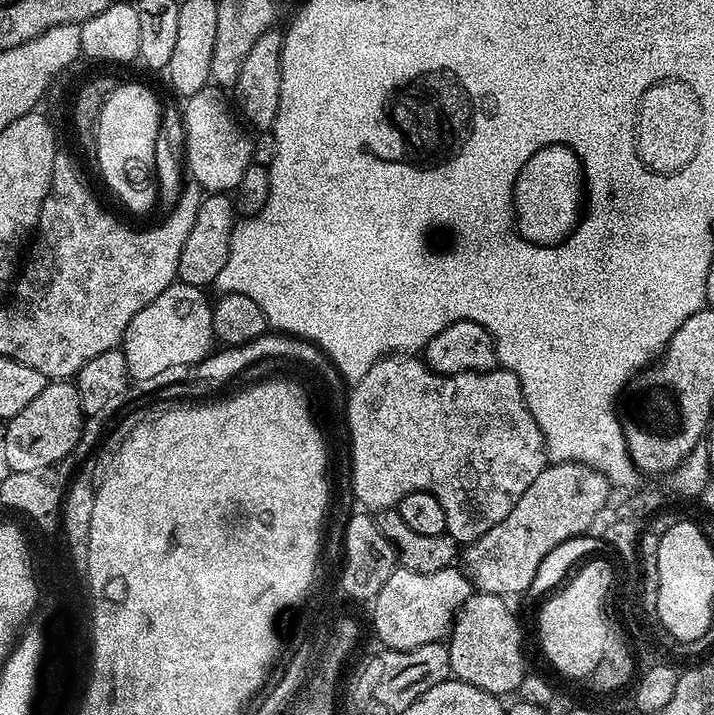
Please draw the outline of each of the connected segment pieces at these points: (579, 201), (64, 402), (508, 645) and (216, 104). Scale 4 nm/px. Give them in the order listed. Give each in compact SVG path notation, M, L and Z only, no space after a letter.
M551 144L538 150L522 166L512 191L514 223L520 237L531 244L555 246L563 244L580 222L586 204L584 167L566 144Z
M68 380L50 382L42 390L42 394L38 394L38 398L34 398L34 402L26 406L26 410L7 421L8 429L2 442L2 455L11 471L42 470L73 455L71 452L80 440L84 423L86 417L75 383Z
M473 591L456 611L456 619L452 621L452 627L446 637L452 676L470 686L478 686L478 690L486 690L497 698L504 698L507 692L515 693L526 675L524 652L520 649L520 624L516 621L515 614L508 609L508 604L505 597Z
M209 82L202 90L187 97L182 104L182 152L186 157L186 172L191 179L198 181L201 189L208 194L231 193L238 186L238 182L242 182L242 174L252 163L253 141L250 136L248 140L247 134L240 129L241 121L234 115L229 97L227 100L224 96L227 96L225 89Z

